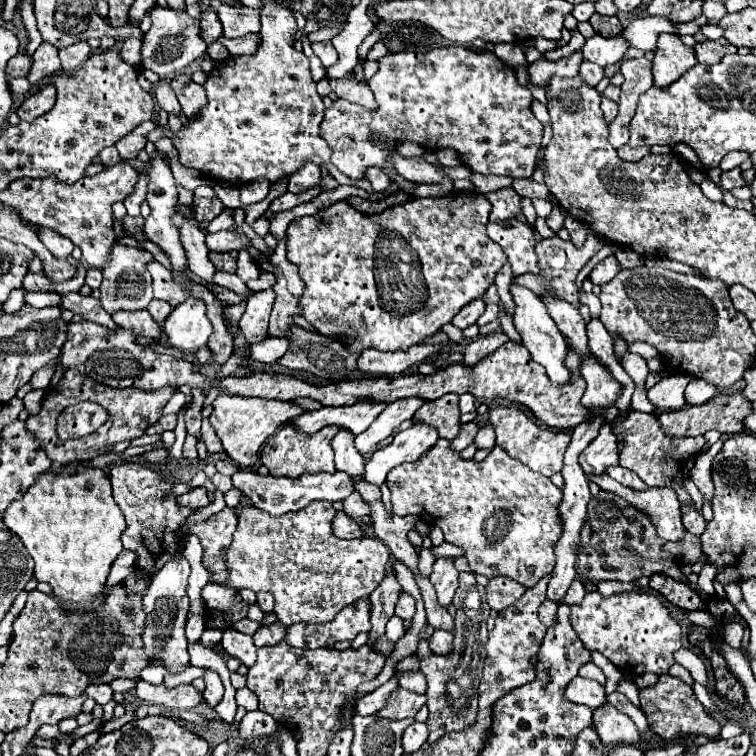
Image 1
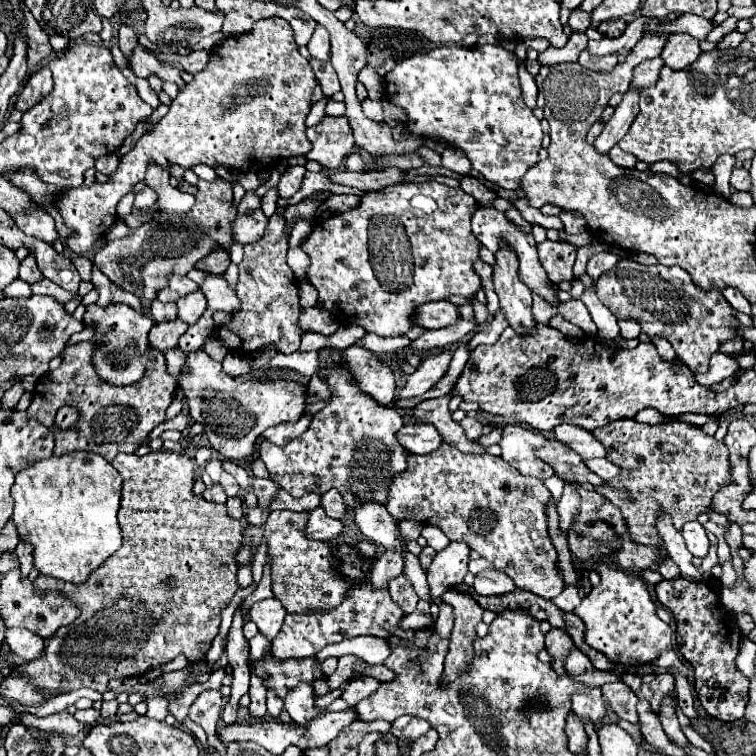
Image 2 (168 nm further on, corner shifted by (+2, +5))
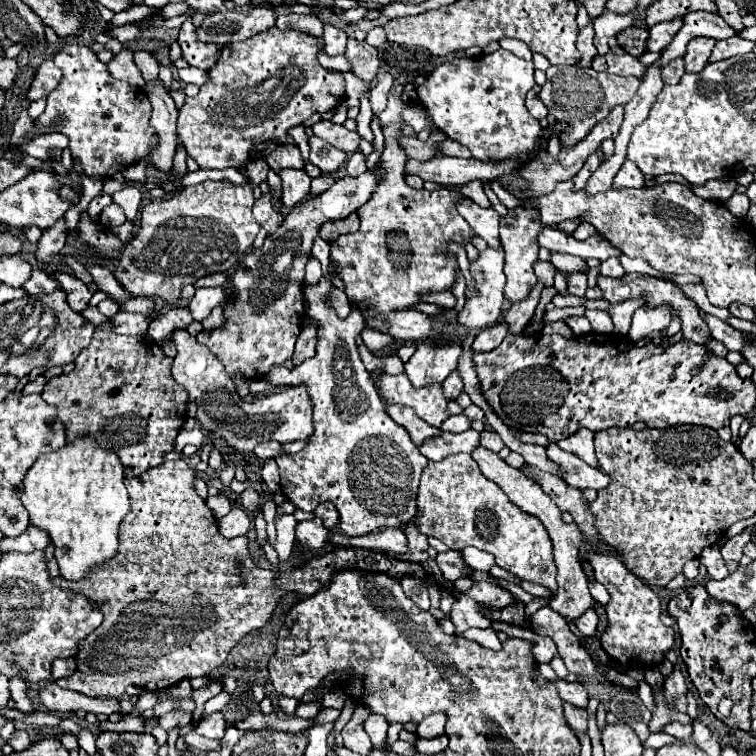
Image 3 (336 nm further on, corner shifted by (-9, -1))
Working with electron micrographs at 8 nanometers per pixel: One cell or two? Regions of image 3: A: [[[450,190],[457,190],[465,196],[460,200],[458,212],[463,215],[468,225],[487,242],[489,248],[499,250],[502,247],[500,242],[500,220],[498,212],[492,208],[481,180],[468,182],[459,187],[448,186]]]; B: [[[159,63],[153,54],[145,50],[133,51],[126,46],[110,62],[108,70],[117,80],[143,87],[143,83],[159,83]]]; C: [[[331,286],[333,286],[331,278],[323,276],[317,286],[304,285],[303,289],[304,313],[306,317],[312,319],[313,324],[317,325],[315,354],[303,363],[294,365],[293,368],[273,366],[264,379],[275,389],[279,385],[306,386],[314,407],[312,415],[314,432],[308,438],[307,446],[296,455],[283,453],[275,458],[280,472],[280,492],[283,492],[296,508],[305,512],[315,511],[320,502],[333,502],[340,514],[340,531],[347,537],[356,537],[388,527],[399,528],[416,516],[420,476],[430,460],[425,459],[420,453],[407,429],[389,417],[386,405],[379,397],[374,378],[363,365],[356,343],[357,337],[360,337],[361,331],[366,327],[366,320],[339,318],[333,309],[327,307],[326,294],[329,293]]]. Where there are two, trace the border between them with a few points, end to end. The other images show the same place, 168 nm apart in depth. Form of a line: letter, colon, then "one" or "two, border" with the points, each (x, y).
A: two, border (466, 199), (474, 201), (485, 208), (491, 207)
B: two, border (134, 52), (133, 60), (140, 71), (143, 82)
C: one

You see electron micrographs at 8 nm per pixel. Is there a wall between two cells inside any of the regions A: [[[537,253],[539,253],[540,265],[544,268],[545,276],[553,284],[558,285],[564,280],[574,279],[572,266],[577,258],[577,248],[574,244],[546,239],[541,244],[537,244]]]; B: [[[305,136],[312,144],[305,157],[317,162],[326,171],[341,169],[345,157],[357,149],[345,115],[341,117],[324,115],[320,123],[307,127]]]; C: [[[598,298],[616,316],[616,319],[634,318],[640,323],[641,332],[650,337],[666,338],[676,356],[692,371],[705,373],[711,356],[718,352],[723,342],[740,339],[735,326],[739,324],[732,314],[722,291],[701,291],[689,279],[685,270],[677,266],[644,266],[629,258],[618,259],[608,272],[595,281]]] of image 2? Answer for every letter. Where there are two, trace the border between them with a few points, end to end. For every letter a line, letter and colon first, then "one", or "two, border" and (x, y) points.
A: one
B: one
C: one

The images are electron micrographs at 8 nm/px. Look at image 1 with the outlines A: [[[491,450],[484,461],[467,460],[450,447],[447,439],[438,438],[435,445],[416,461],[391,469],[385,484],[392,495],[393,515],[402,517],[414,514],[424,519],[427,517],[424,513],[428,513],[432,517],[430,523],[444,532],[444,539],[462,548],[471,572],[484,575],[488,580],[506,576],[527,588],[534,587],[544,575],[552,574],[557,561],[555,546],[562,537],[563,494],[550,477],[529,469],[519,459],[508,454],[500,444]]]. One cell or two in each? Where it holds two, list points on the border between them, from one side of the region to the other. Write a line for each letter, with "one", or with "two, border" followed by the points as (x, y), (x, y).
A: one

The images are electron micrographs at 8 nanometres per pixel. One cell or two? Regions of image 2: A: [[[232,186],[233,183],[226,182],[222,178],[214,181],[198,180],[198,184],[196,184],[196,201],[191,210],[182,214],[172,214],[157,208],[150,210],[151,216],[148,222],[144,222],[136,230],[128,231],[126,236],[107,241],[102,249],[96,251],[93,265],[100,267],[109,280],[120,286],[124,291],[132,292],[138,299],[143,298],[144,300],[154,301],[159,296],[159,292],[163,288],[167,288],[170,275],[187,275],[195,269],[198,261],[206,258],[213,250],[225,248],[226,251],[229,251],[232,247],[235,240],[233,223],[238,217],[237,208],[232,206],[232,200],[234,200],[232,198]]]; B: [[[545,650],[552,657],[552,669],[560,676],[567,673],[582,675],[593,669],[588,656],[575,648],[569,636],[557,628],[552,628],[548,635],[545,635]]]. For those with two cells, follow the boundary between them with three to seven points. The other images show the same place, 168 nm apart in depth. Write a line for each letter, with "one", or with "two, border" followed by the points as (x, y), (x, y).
A: one
B: two, border (573, 647), (568, 651), (562, 662), (567, 672)

